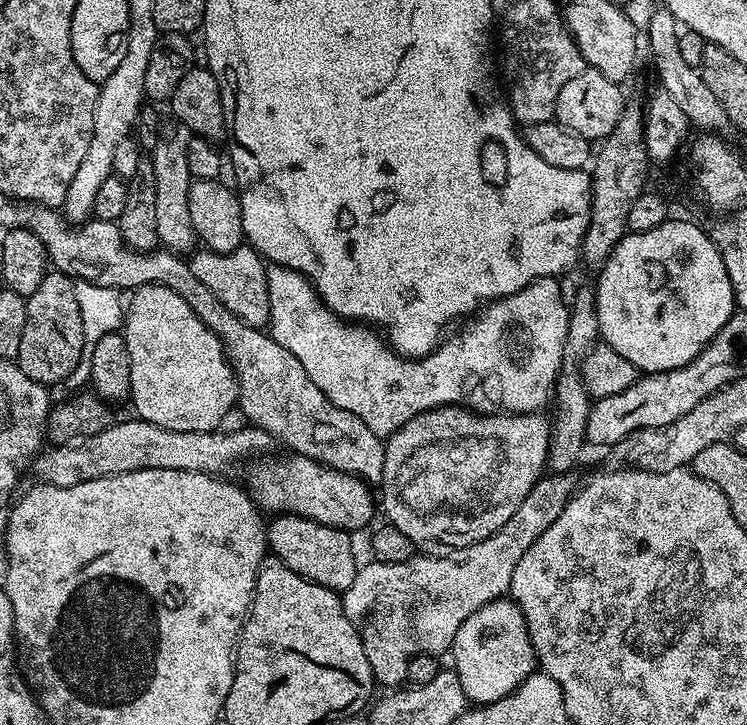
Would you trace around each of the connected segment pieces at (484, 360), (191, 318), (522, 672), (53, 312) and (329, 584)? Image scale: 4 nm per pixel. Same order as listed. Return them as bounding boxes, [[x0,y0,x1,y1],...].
[[267,264,570,438],[122,284,240,432],[450,598,537,705],[15,271,86,386],[266,514,358,594]]

